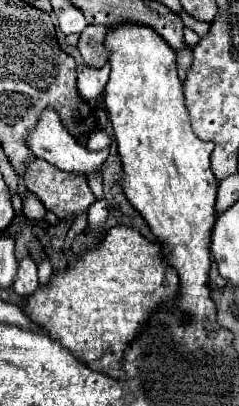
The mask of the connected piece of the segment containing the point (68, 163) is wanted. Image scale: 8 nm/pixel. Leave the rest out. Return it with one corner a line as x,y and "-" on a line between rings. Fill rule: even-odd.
48,107
48,109
44,109
40,113
36,127
26,135
26,145
28,145
28,149
32,149
32,153
36,157
46,159
48,163
56,165
58,169
68,171
68,173
84,173
84,175
100,171
102,165
104,165
104,161
106,161
106,157
109,155
108,148
102,149
102,151
88,151
86,147
78,145
78,141
68,133
68,129
60,121
56,109
52,109
52,107

